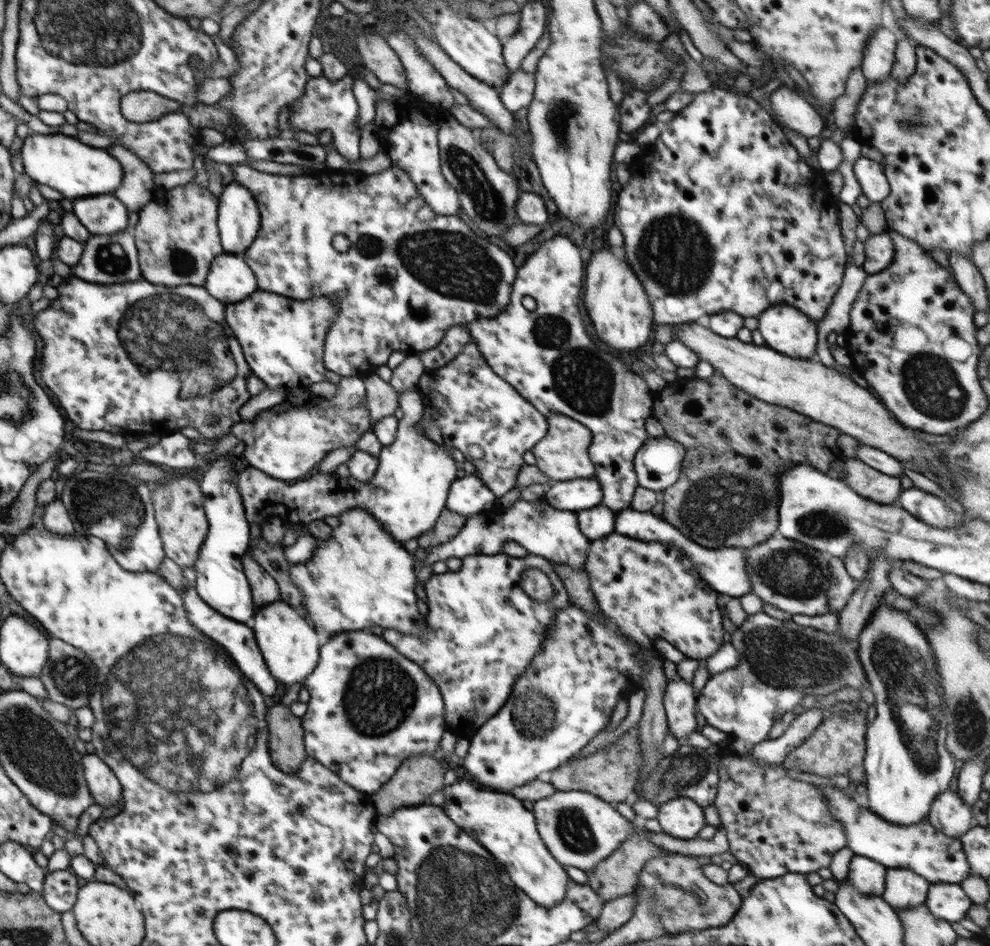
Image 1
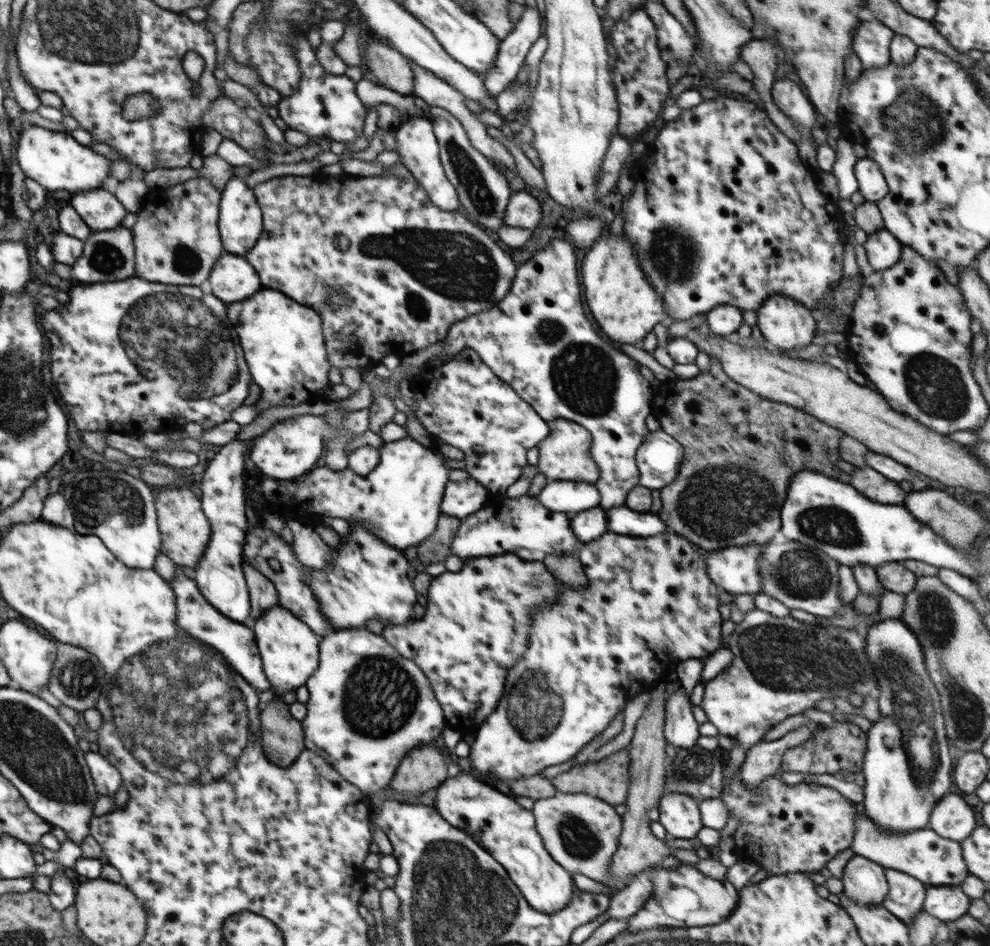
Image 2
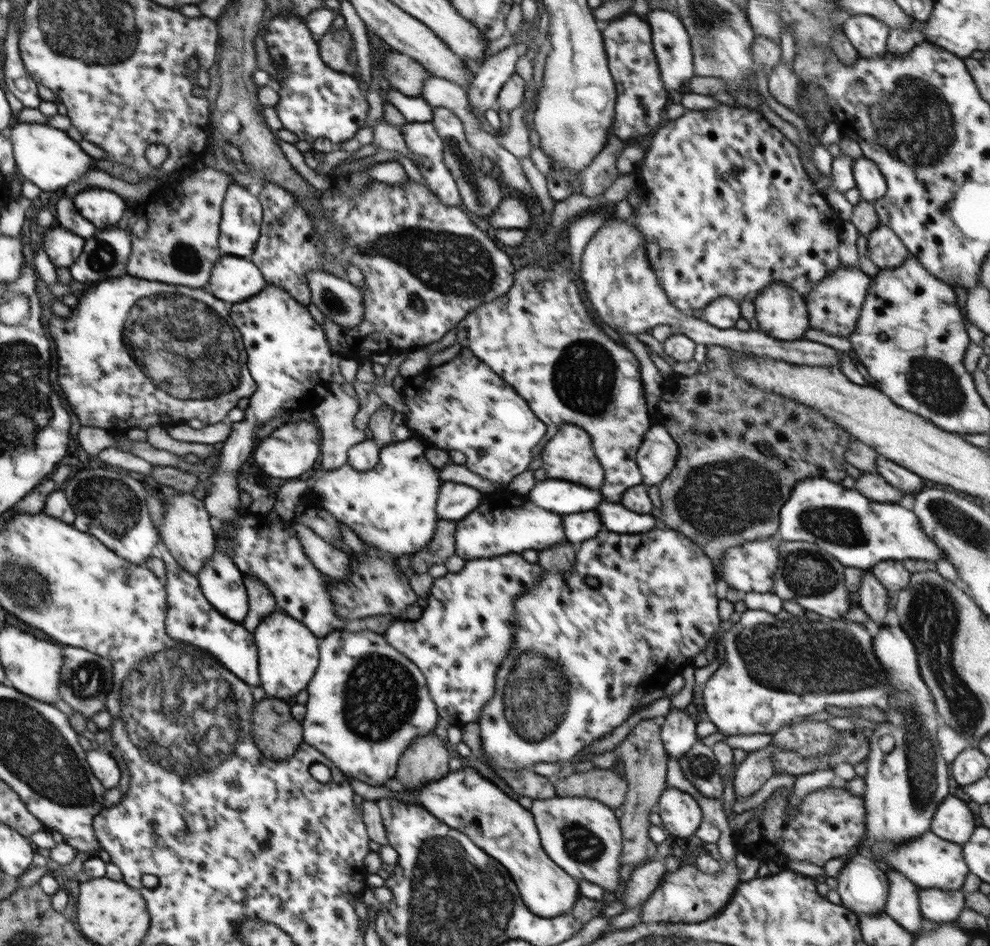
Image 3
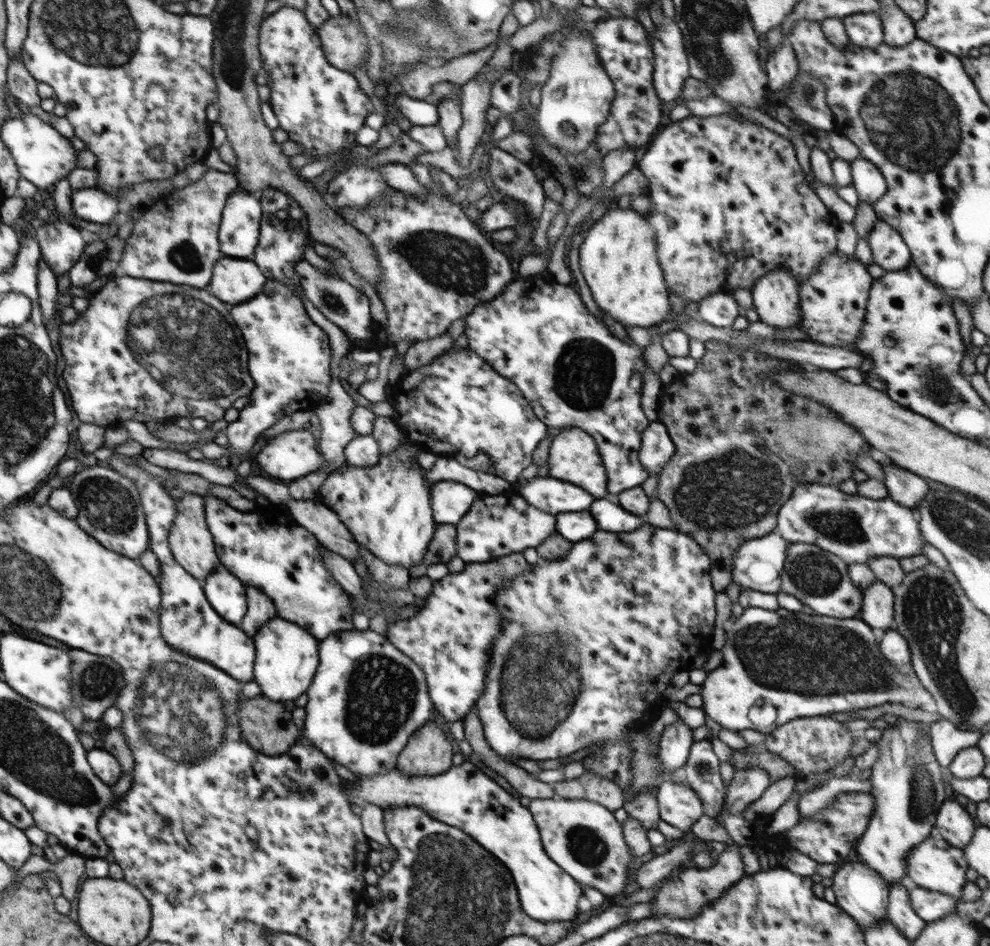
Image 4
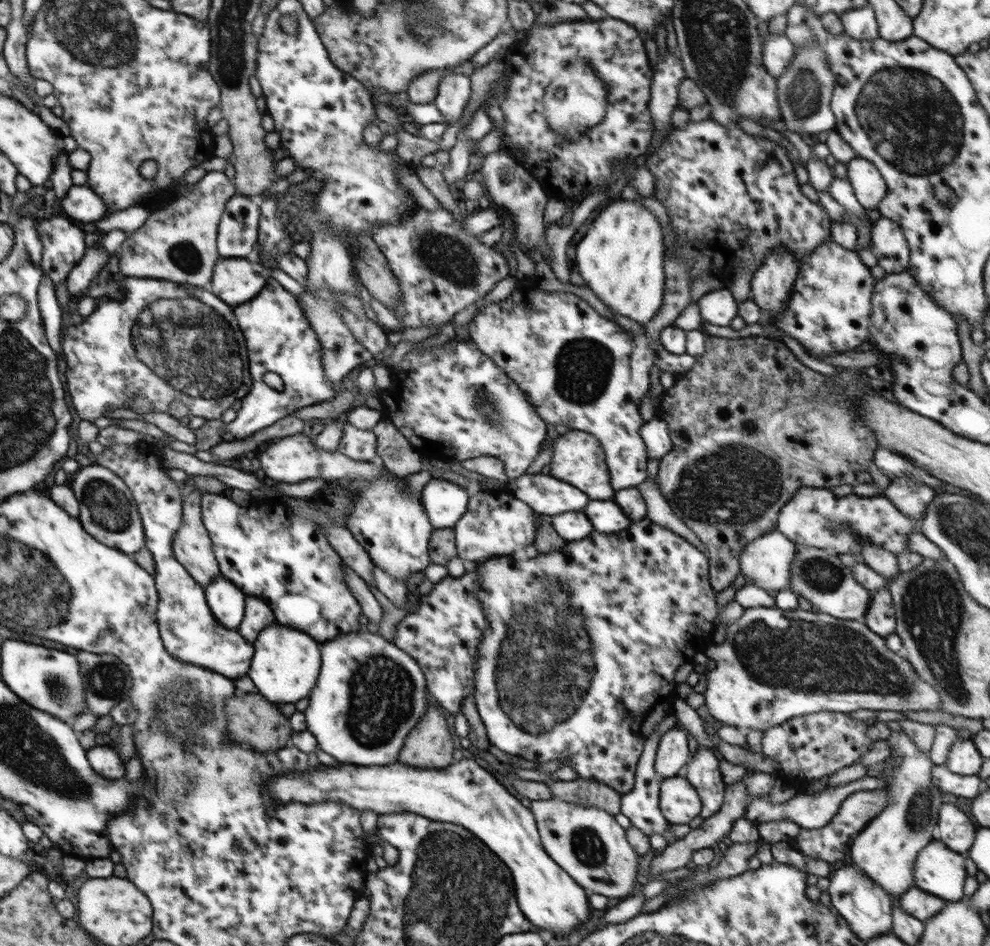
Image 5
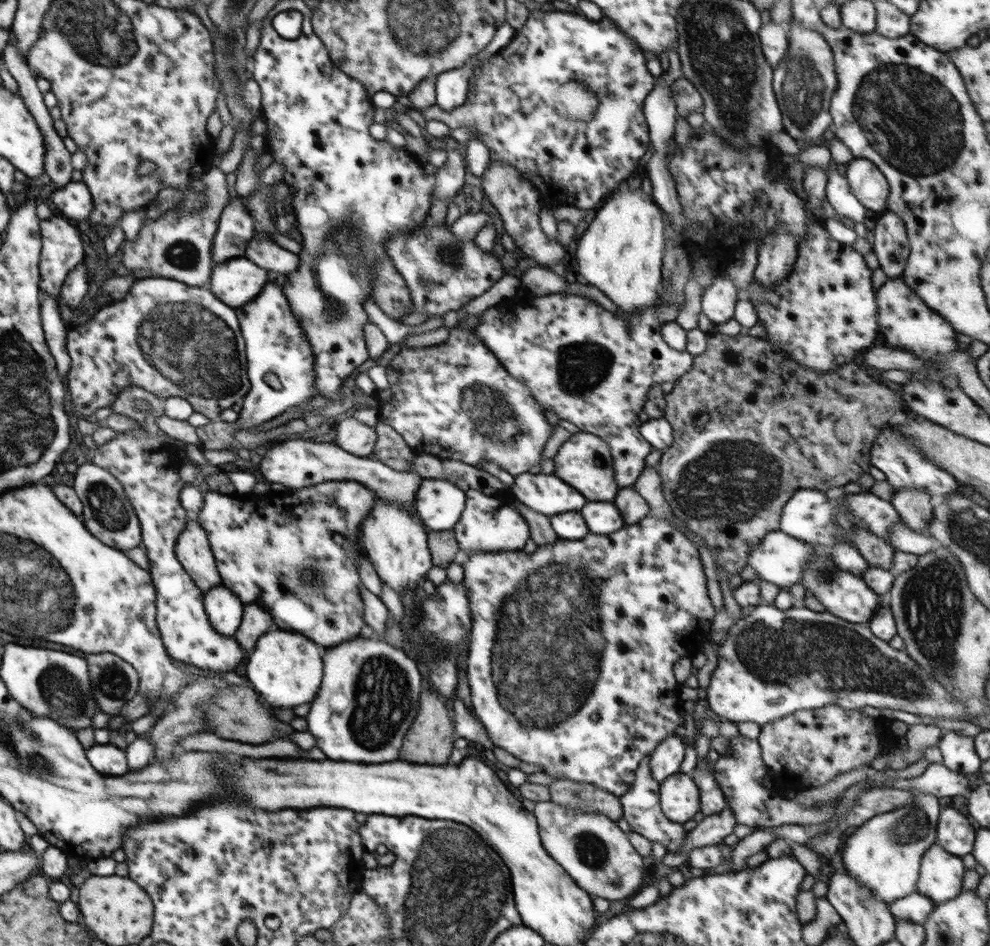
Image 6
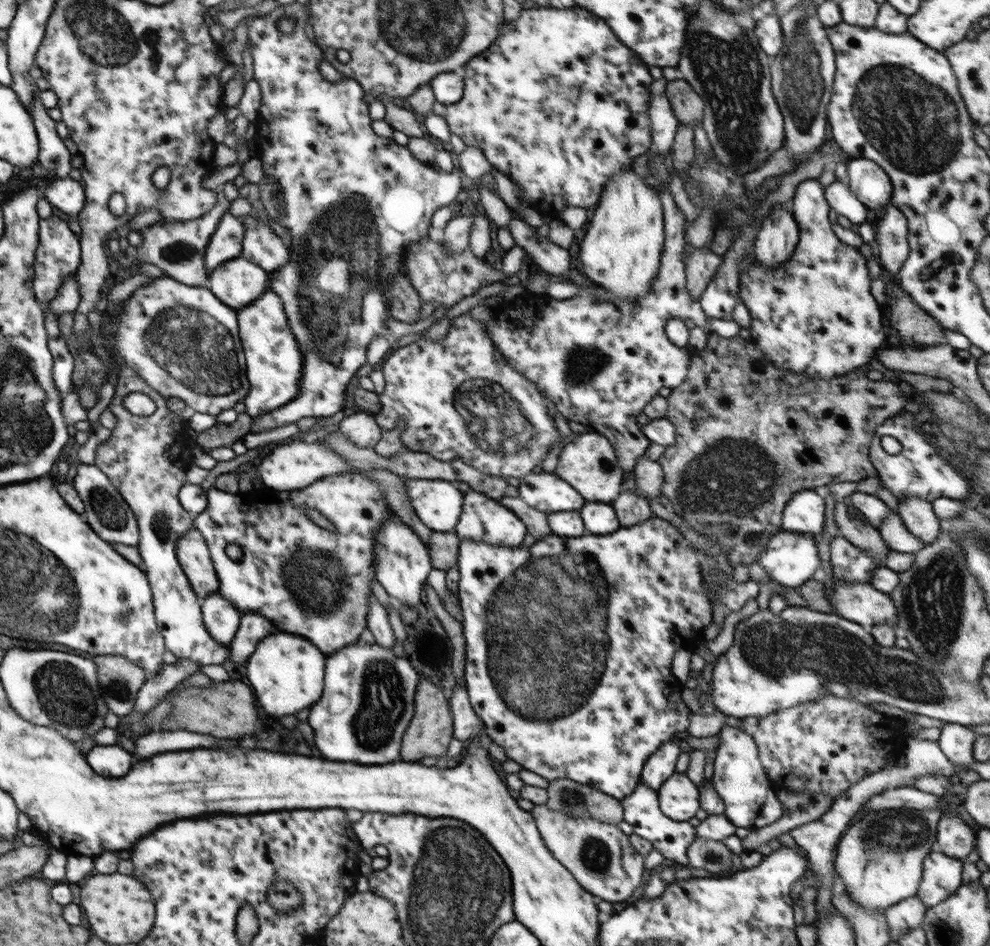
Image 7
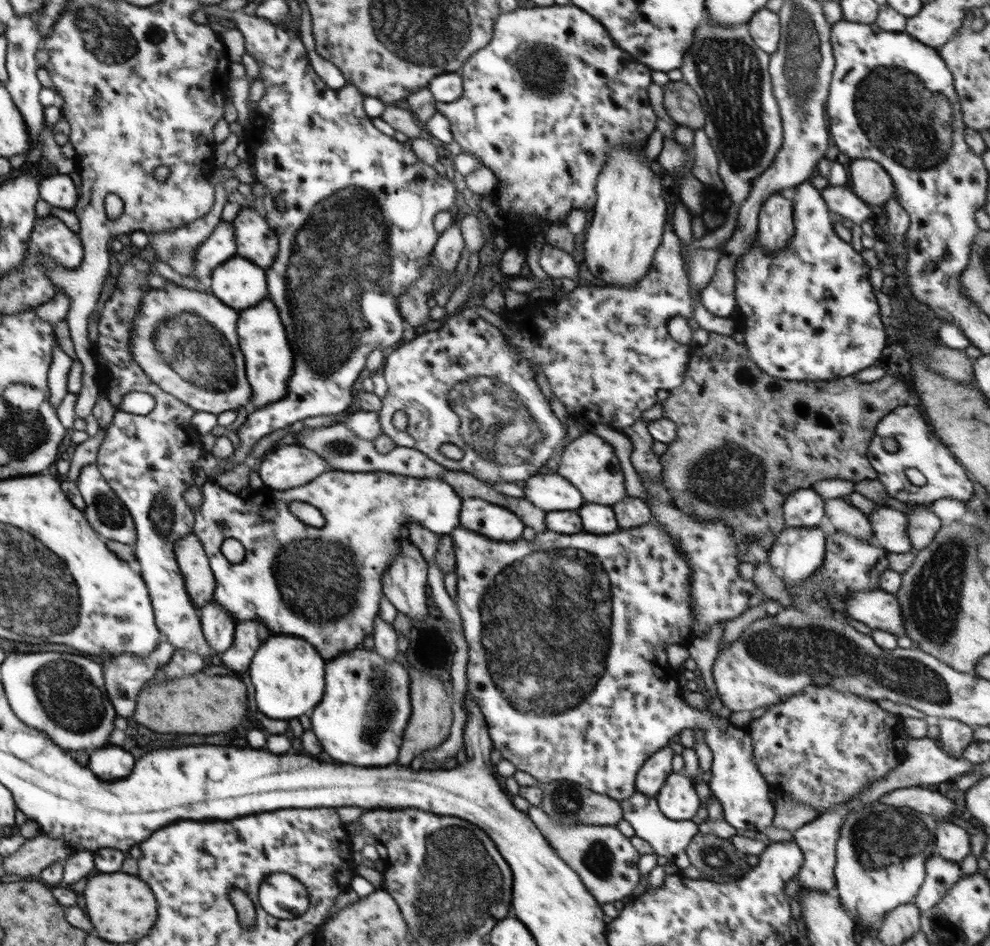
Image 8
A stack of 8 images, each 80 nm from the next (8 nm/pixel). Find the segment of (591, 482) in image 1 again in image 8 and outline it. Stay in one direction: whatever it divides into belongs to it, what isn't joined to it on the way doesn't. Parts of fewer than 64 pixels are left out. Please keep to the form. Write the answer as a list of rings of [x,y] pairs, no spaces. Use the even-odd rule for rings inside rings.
[[[558,474],[535,475],[526,480],[524,486],[526,500],[534,506],[552,512],[552,510],[578,510],[584,500],[580,492]]]

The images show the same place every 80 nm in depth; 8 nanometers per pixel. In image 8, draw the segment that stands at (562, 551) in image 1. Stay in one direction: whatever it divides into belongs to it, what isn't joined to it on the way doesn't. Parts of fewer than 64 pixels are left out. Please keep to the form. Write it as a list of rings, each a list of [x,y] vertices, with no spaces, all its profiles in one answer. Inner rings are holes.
[[[478,497],[464,499],[461,505],[459,526],[496,542],[518,540],[522,536],[522,520],[506,508]]]

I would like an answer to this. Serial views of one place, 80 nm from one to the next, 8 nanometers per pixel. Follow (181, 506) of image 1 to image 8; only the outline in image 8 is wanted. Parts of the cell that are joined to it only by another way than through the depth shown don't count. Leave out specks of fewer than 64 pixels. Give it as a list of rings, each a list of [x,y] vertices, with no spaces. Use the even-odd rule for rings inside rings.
[[[193,532],[175,542],[174,552],[189,597],[200,610],[214,600],[215,576],[208,555]]]

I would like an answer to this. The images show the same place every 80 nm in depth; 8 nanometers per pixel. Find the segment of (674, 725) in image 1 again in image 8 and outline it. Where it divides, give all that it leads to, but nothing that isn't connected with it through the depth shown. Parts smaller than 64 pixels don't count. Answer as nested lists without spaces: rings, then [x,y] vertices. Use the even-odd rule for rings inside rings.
[[[669,745],[651,754],[638,771],[635,780],[636,790],[655,797],[668,775],[673,772],[672,758],[674,755],[674,750]]]

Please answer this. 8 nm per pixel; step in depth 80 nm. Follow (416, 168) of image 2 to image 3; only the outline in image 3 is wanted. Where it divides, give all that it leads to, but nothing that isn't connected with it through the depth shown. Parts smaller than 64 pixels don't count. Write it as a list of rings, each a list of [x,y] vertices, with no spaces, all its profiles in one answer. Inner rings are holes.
[[[431,122],[405,123],[401,127],[408,150],[416,156],[413,162],[427,186],[446,206],[460,206],[461,196],[443,159],[442,139]]]

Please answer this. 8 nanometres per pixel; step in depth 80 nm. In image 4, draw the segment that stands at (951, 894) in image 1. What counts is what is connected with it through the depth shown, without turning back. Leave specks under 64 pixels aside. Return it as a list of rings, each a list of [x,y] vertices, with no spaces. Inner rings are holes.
[[[912,885],[908,890],[908,895],[910,895],[911,905],[916,914],[927,923],[948,916],[957,908],[960,901],[950,895],[930,892]]]

